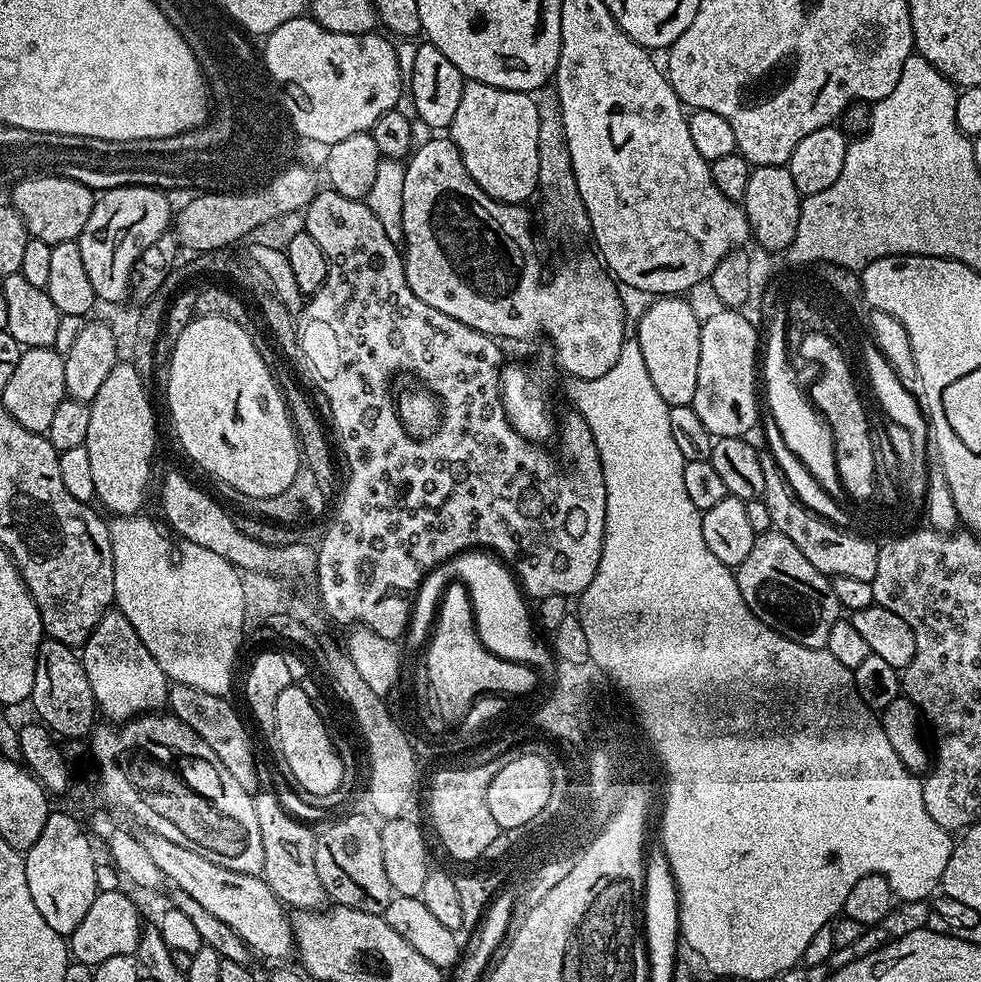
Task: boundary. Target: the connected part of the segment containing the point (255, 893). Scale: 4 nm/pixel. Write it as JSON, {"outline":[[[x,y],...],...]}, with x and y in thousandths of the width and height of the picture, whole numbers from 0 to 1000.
{"outline":[[[150,845],[142,848],[142,855],[151,872],[161,881],[161,886],[165,886],[168,897],[181,907],[188,907],[198,914],[199,918],[212,927],[226,939],[234,943],[245,952],[256,968],[263,975],[270,974],[277,980],[285,980],[288,974],[299,973],[300,958],[298,955],[298,938],[291,922],[286,921],[284,914],[275,906],[275,902],[264,891],[243,890],[243,886],[230,886],[230,882],[222,882],[222,878],[214,878],[214,874],[206,874],[206,870],[198,870],[198,866],[190,866],[190,862],[181,862],[181,857],[173,857],[173,853],[165,853],[160,847]]]}

